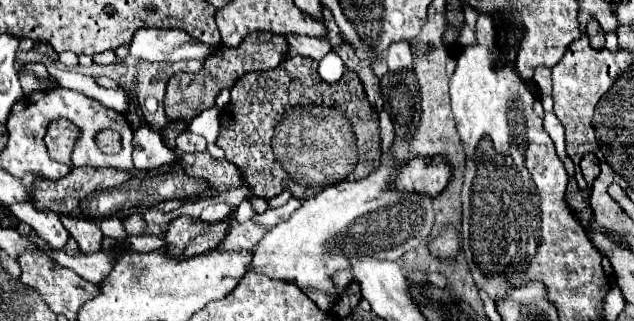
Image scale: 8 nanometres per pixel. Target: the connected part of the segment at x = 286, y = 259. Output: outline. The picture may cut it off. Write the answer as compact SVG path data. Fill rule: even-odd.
M384 166L370 176L362 180L342 180L338 184L332 184L318 192L316 196L302 202L300 210L292 214L286 222L276 224L270 228L264 238L254 246L252 260L248 264L248 272L254 274L266 274L272 280L284 280L288 284L296 284L300 290L316 290L324 292L332 298L332 302L338 300L338 288L332 282L332 276L340 270L348 270L348 254L356 250L356 254L372 254L380 260L398 260L406 250L416 248L422 240L428 238L432 224L434 224L434 210L432 210L432 198L420 196L420 194L402 194L390 190L392 172L396 166Z

